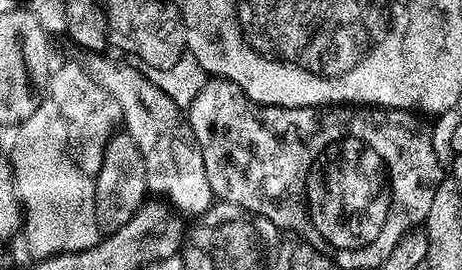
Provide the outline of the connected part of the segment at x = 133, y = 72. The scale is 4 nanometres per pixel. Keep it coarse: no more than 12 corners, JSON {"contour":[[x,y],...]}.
{"contour":[[84,52],[145,159],[182,214],[213,204],[184,110],[142,68]]}

